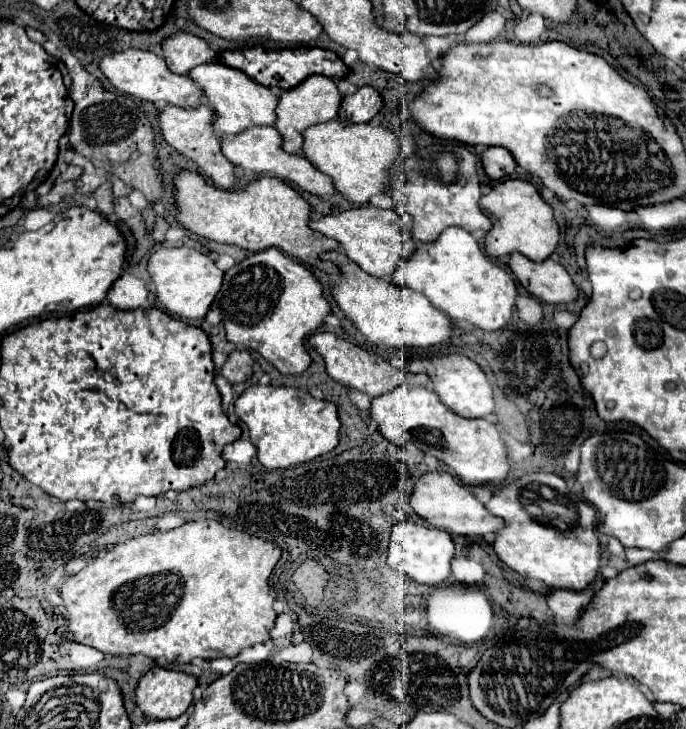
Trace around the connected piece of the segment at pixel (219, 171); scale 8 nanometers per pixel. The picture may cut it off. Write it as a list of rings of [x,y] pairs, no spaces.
[[[199,104],[195,108],[179,108],[179,106],[165,106],[159,116],[159,130],[163,134],[163,140],[167,144],[171,144],[177,152],[181,152],[183,156],[187,156],[189,160],[193,160],[207,178],[211,178],[211,182],[217,188],[233,188],[235,186],[235,166],[225,160],[223,152],[221,152],[221,144],[219,144],[219,136],[213,132],[213,110],[209,108],[209,104]]]

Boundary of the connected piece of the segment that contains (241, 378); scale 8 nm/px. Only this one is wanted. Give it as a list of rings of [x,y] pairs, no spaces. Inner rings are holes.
[[[235,350],[235,352],[231,352],[219,374],[229,384],[247,382],[251,378],[251,374],[253,374],[253,356],[247,350],[241,350],[241,352]]]

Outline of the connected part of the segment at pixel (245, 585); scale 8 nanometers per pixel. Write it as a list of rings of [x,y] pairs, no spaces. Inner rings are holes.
[[[199,520],[199,522],[187,522],[181,528],[175,530],[167,530],[167,532],[151,532],[139,538],[131,538],[123,544],[117,544],[113,550],[109,550],[105,556],[95,558],[91,564],[87,564],[81,572],[69,576],[61,588],[61,598],[63,598],[63,606],[69,612],[69,620],[67,620],[67,630],[73,634],[71,640],[85,644],[85,646],[93,646],[103,654],[111,654],[111,656],[119,656],[119,654],[143,654],[149,658],[167,658],[167,660],[179,660],[179,658],[195,658],[201,650],[217,650],[223,656],[235,657],[243,648],[249,648],[253,644],[263,644],[269,640],[269,630],[275,624],[275,610],[273,610],[273,598],[269,596],[269,574],[273,572],[273,566],[277,564],[277,560],[281,558],[281,548],[277,548],[275,544],[249,536],[243,530],[235,530],[235,528],[227,528],[215,520]]]

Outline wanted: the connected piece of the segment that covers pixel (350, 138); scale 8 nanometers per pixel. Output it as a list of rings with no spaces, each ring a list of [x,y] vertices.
[[[339,120],[313,124],[303,132],[303,154],[305,158],[323,174],[333,180],[333,188],[337,194],[355,204],[367,204],[373,194],[389,192],[387,170],[395,164],[395,158],[405,150],[405,154],[413,154],[413,138],[399,138],[391,130],[383,126],[371,124],[345,124]]]

